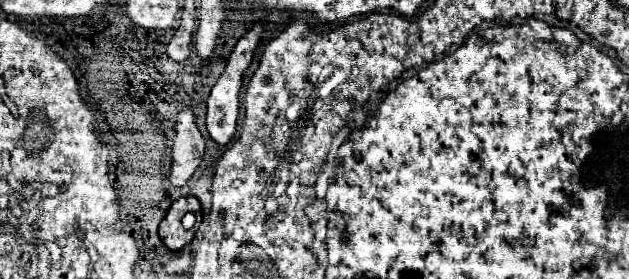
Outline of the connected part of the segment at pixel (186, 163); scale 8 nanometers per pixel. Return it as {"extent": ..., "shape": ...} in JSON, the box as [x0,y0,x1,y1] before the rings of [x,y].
{"extent":[171,106,205,186],"shape":[[[187,106],[177,116],[175,142],[173,142],[173,162],[171,162],[171,182],[173,186],[183,186],[199,166],[205,154],[205,138],[201,136],[193,108]]]}

